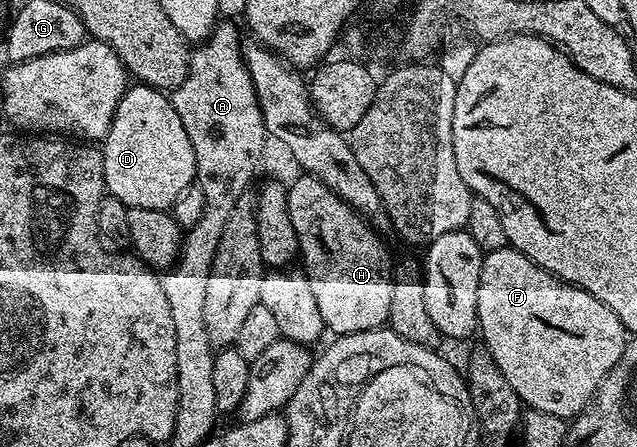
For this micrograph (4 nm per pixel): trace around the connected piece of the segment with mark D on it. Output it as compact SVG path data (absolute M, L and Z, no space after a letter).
M133 85L128 88L118 103L117 112L99 150L105 174L105 190L110 196L125 203L127 208L169 211L175 197L179 197L183 189L194 186L197 177L191 137L187 137L187 129L183 129L183 121L179 121L179 113L175 113L172 98L156 87Z

